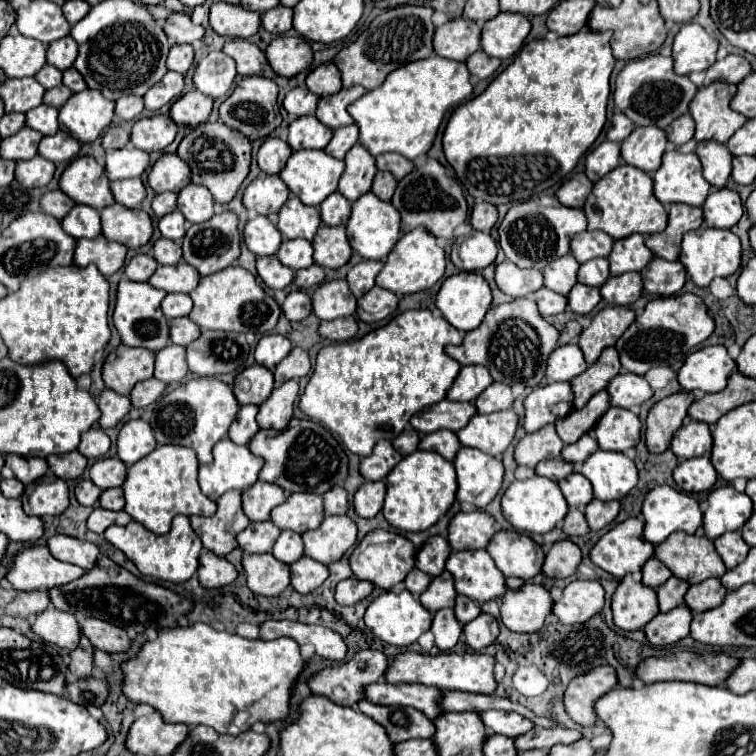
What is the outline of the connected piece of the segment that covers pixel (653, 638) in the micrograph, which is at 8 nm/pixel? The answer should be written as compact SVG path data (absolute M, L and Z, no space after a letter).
M682 605L668 613L658 613L644 629L646 637L654 645L672 645L690 635L692 611Z

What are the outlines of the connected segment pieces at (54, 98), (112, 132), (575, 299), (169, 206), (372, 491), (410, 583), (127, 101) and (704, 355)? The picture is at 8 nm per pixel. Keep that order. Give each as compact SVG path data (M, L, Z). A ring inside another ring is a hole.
M58 85L58 87L46 91L44 103L46 103L46 105L52 105L52 107L56 107L56 109L60 109L70 97L72 97L72 91L70 91L68 87L64 87L64 85Z
M110 127L110 129L106 131L106 135L102 137L102 147L104 147L106 151L126 147L128 143L130 143L128 131L126 131L126 129L122 129L122 127Z
M576 283L568 295L568 307L578 315L588 315L602 301L600 289Z
M160 193L152 201L152 209L154 209L154 213L158 217L164 217L164 215L168 215L168 213L172 213L172 211L178 209L176 201L178 201L178 195L176 193Z
M382 481L364 483L354 495L354 509L360 517L374 517L382 511L386 497L386 485Z
M414 567L414 569L406 575L404 583L406 583L406 589L408 589L414 597L418 597L418 595L424 593L424 589L430 585L430 575L426 575L424 571L420 571L420 569Z
M124 95L116 101L116 115L130 121L130 119L136 119L140 117L144 111L144 101L142 97L136 97L136 95Z
M704 347L686 357L678 371L678 381L684 391L718 393L726 387L728 375L734 367L736 361L728 355L726 347Z

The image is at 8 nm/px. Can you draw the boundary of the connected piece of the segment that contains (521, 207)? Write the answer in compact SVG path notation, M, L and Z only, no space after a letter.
M538 197L526 203L514 203L498 227L500 247L504 249L506 259L518 267L534 267L540 271L554 259L566 255L572 237L582 231L586 231L584 211L568 209L566 205L560 205L556 197Z

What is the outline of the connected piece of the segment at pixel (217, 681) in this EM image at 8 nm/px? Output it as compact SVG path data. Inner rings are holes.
M194 623L190 627L160 629L158 639L146 641L138 655L122 665L122 693L134 703L146 703L154 707L164 721L184 725L206 725L218 733L240 735L250 729L252 723L274 723L288 717L288 699L298 673L304 669L298 643L280 637L272 641L244 639L236 633L214 631L206 623Z

